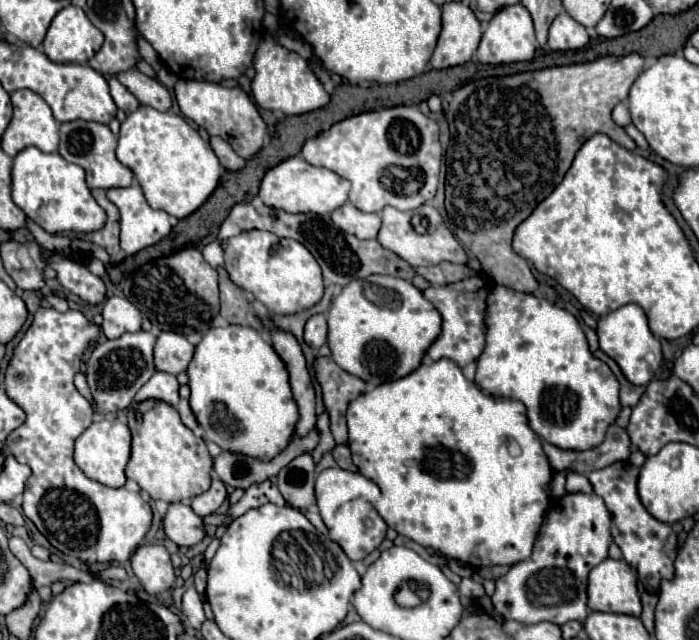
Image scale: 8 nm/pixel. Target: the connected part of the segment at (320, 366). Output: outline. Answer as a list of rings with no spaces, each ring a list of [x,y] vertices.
[[[316,356],[314,376],[322,388],[322,400],[330,414],[330,432],[336,444],[348,442],[346,430],[346,408],[348,402],[366,390],[366,382],[358,376],[344,372],[332,358]]]

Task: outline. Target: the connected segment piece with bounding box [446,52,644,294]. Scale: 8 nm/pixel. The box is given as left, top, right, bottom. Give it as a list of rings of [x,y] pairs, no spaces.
[[[636,52],[628,56],[602,56],[594,62],[552,66],[534,72],[520,72],[502,78],[482,78],[468,82],[452,94],[448,108],[450,146],[446,150],[446,212],[448,222],[458,242],[470,250],[482,264],[482,270],[494,278],[496,284],[508,286],[516,292],[534,294],[538,282],[524,258],[512,252],[512,234],[516,226],[526,220],[536,204],[544,200],[568,172],[574,154],[584,140],[602,132],[610,136],[618,146],[636,150],[634,140],[620,128],[612,116],[600,116],[628,98],[628,90],[636,76],[644,68],[644,58]]]

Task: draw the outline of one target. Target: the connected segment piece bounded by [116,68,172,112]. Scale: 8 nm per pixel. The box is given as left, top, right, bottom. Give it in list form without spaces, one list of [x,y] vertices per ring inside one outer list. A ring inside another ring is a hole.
[[[136,68],[118,72],[116,78],[140,100],[140,104],[148,104],[160,112],[170,110],[172,106],[172,96],[166,86],[162,86],[158,80],[138,72]]]

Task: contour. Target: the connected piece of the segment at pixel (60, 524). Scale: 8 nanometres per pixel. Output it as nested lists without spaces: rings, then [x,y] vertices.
[[[38,308],[24,338],[16,344],[4,374],[4,390],[8,398],[26,412],[24,424],[12,430],[6,438],[6,444],[14,458],[32,468],[32,476],[28,478],[24,490],[24,514],[34,522],[34,526],[56,550],[66,556],[74,556],[86,564],[126,562],[144,540],[152,522],[150,504],[144,502],[138,492],[128,492],[126,488],[114,490],[86,478],[72,458],[74,440],[94,422],[94,410],[90,402],[76,390],[74,376],[80,372],[84,350],[90,344],[96,344],[98,336],[100,328],[88,322],[80,310],[56,312],[54,308]]]

